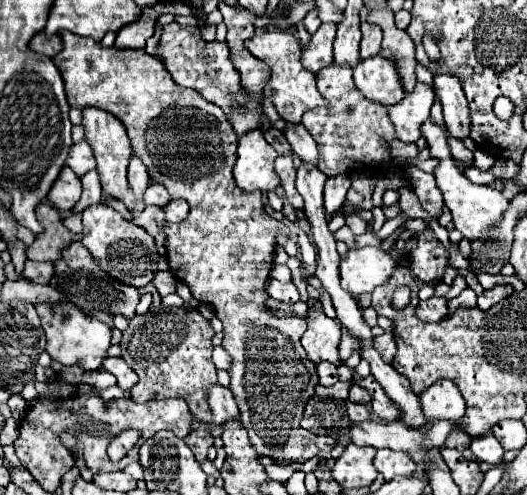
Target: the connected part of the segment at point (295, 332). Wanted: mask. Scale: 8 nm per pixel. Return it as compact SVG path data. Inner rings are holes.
M69 30L61 32L61 40L63 50L53 58L53 62L65 82L67 102L73 108L97 106L117 116L125 124L133 152L143 160L151 180L163 184L173 198L183 198L191 206L187 220L179 224L167 224L165 228L167 262L171 266L171 274L189 286L193 298L211 304L217 312L217 318L223 322L223 348L233 356L233 366L229 370L231 392L241 410L241 424L249 434L251 446L259 456L269 456L279 466L305 462L317 456L321 450L333 448L337 444L335 438L315 436L299 426L303 408L315 394L317 386L315 364L307 358L299 342L307 330L307 322L305 318L277 318L267 312L265 306L265 286L273 268L277 242L275 232L283 230L289 234L289 230L281 222L263 214L261 196L245 196L245 192L237 188L233 178L233 164L237 160L239 138L233 132L233 126L221 108L203 100L195 90L175 84L163 62L155 56L149 56L145 50L125 50L115 46L105 48L101 42L73 36Z

